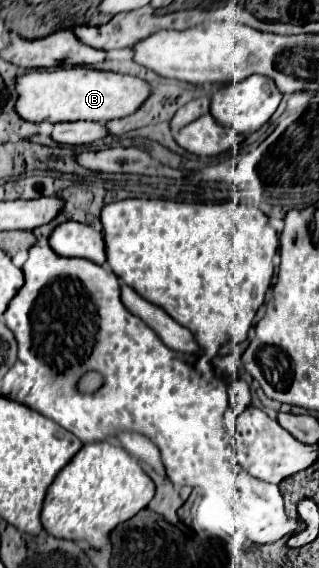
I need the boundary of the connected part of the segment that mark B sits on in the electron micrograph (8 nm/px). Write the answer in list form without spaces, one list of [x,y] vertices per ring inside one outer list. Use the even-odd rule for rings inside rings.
[[[58,68],[58,70],[28,70],[16,78],[16,112],[28,122],[76,122],[96,120],[108,122],[124,118],[138,110],[150,96],[150,84],[136,78],[114,72],[102,72],[94,68]]]

